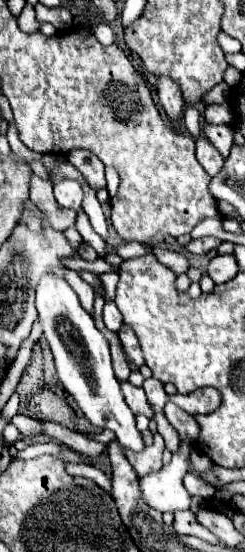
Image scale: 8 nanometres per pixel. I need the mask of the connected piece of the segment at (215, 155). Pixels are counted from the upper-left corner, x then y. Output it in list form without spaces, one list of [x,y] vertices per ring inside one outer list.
[[[206,138],[196,140],[196,156],[198,156],[198,162],[204,166],[204,170],[210,176],[216,176],[218,170],[222,168],[222,164],[224,164],[222,154]]]

